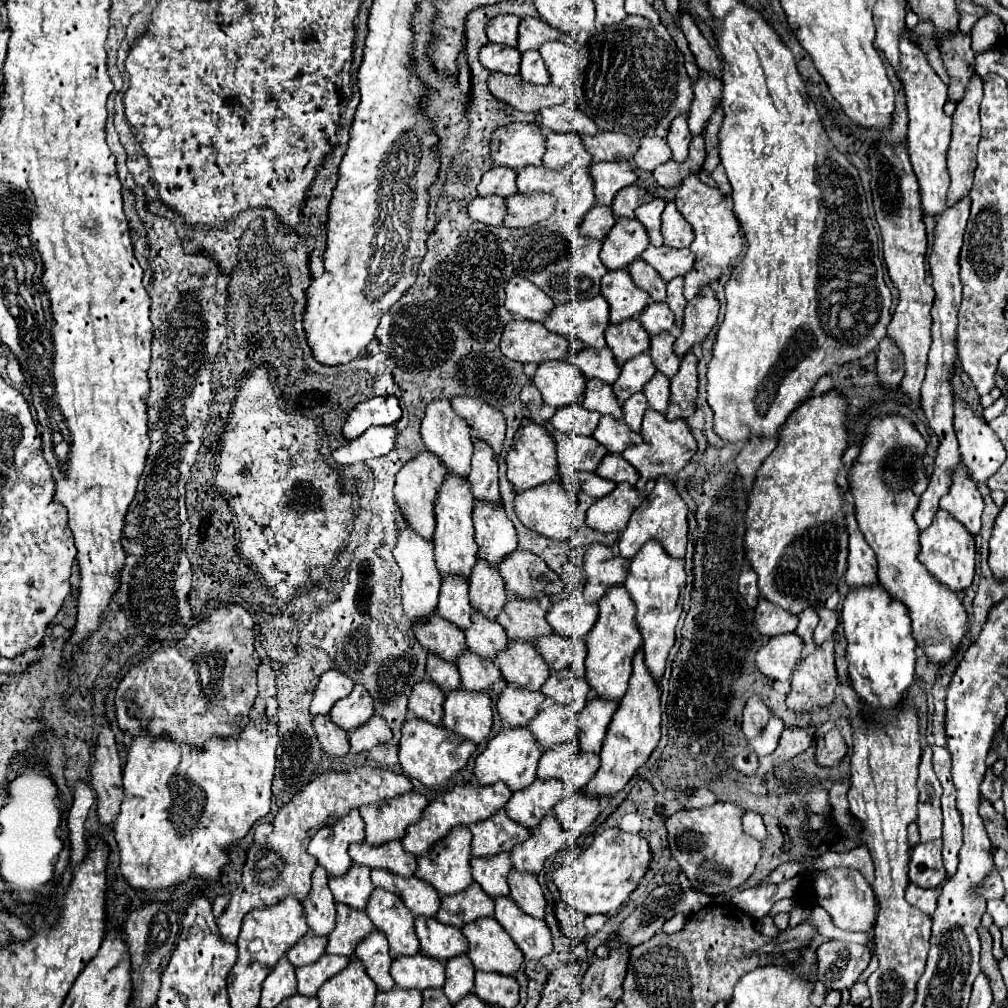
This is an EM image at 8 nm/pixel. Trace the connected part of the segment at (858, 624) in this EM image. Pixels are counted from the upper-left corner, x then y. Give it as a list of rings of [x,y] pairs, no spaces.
[[[880,583],[876,587],[850,587],[840,613],[844,637],[848,641],[848,663],[852,689],[870,709],[892,709],[914,683],[914,649],[910,617],[906,607]]]

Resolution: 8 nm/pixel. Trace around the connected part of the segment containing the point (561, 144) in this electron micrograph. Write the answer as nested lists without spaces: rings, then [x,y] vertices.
[[[550,133],[546,137],[546,155],[544,167],[558,169],[562,165],[572,167],[588,167],[592,155],[584,149],[584,143],[578,135],[572,133]]]

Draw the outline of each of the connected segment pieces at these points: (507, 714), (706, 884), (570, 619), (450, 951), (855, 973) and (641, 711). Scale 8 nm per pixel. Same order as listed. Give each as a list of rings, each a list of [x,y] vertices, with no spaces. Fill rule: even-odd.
[[[506,683],[506,687],[498,697],[496,709],[506,725],[522,727],[536,717],[544,701],[546,701],[546,695],[542,695],[542,691],[524,691],[514,683]]]
[[[714,803],[702,809],[684,809],[666,817],[670,853],[694,891],[706,895],[726,893],[740,887],[752,875],[762,845],[742,833],[742,815],[744,811],[738,805]]]
[[[566,597],[552,603],[550,611],[546,613],[546,621],[552,625],[554,633],[580,639],[588,635],[596,619],[598,619],[598,607],[588,607],[588,603],[576,597]]]
[[[416,919],[416,935],[420,939],[420,951],[428,957],[448,961],[468,951],[468,943],[462,931],[456,927],[444,927],[434,919]]]
[[[828,941],[818,947],[816,977],[826,989],[850,989],[868,967],[870,949],[856,943]]]
[[[642,649],[636,651],[632,665],[634,671],[630,677],[628,691],[622,697],[620,707],[616,709],[606,731],[606,739],[600,751],[600,769],[596,771],[594,779],[590,779],[590,783],[586,785],[588,797],[604,797],[620,791],[636,773],[636,769],[648,761],[650,753],[660,741],[660,687],[656,679],[652,679],[648,667],[644,667]]]

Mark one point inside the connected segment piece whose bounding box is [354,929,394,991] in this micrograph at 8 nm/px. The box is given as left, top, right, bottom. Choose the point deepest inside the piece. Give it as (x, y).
(373, 950)

